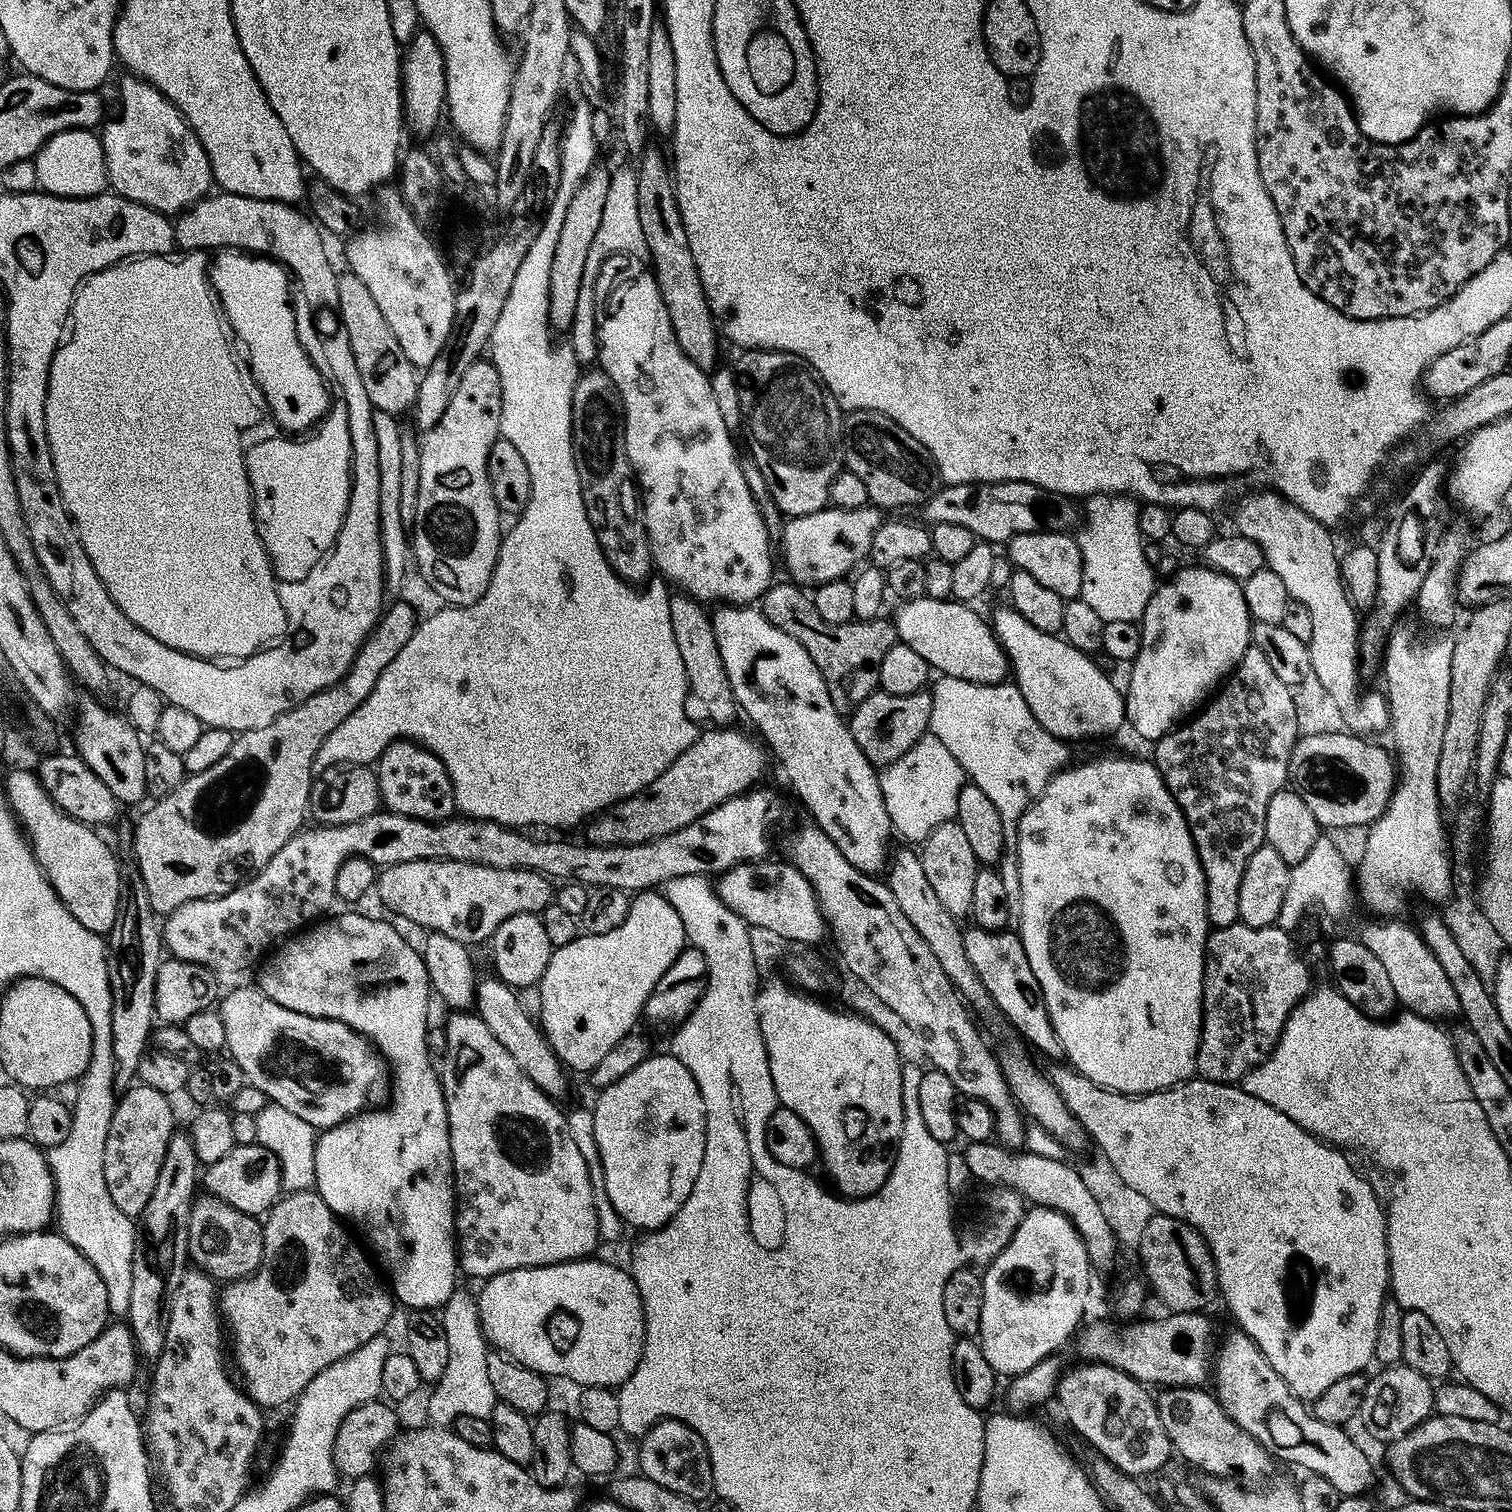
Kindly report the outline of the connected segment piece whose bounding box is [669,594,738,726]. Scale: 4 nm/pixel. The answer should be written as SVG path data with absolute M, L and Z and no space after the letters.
M672 594L670 602L670 622L673 623L674 642L678 642L678 654L682 654L682 662L688 679L688 696L685 698L686 714L694 722L712 719L716 726L732 726L738 716L736 696L728 681L724 663L718 650L718 642L714 638L714 630L709 613L704 613L705 605L693 600L687 594Z

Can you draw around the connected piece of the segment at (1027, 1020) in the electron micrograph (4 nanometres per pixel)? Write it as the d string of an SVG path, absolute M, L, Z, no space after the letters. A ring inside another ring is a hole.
M972 926L972 929L963 933L966 958L970 958L970 966L974 966L986 990L990 990L999 1015L1004 1015L1016 1027L1015 1035L1031 1045L1037 1053L1045 1052L1050 1058L1049 1061L1059 1061L1062 1049L1058 1042L1058 1034L1054 1034L1050 1014L1044 1005L1044 997L1040 995L1038 978L1034 976L1034 970L1030 970L1030 962L1026 958L1026 950L1019 935L1010 933L987 932L985 928Z

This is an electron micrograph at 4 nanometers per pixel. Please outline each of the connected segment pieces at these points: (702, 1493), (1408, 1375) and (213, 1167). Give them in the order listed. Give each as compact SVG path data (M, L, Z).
M660 1420L645 1430L639 1437L640 1468L639 1471L658 1486L666 1486L666 1490L674 1490L674 1494L682 1494L697 1502L704 1502L713 1495L712 1467L708 1457L708 1447L693 1428L680 1420Z
M1407 1366L1400 1368L1384 1368L1376 1377L1368 1380L1368 1385L1364 1391L1364 1397L1360 1403L1358 1413L1359 1423L1364 1423L1364 1428L1376 1440L1391 1442L1401 1440L1414 1426L1418 1426L1423 1420L1428 1419L1434 1412L1434 1384L1429 1377L1423 1376L1418 1370Z
M242 1144L232 1147L213 1159L212 1164L202 1174L205 1191L214 1197L222 1198L228 1205L242 1210L244 1215L255 1218L265 1215L279 1199L282 1192L280 1163L276 1152L258 1144Z

